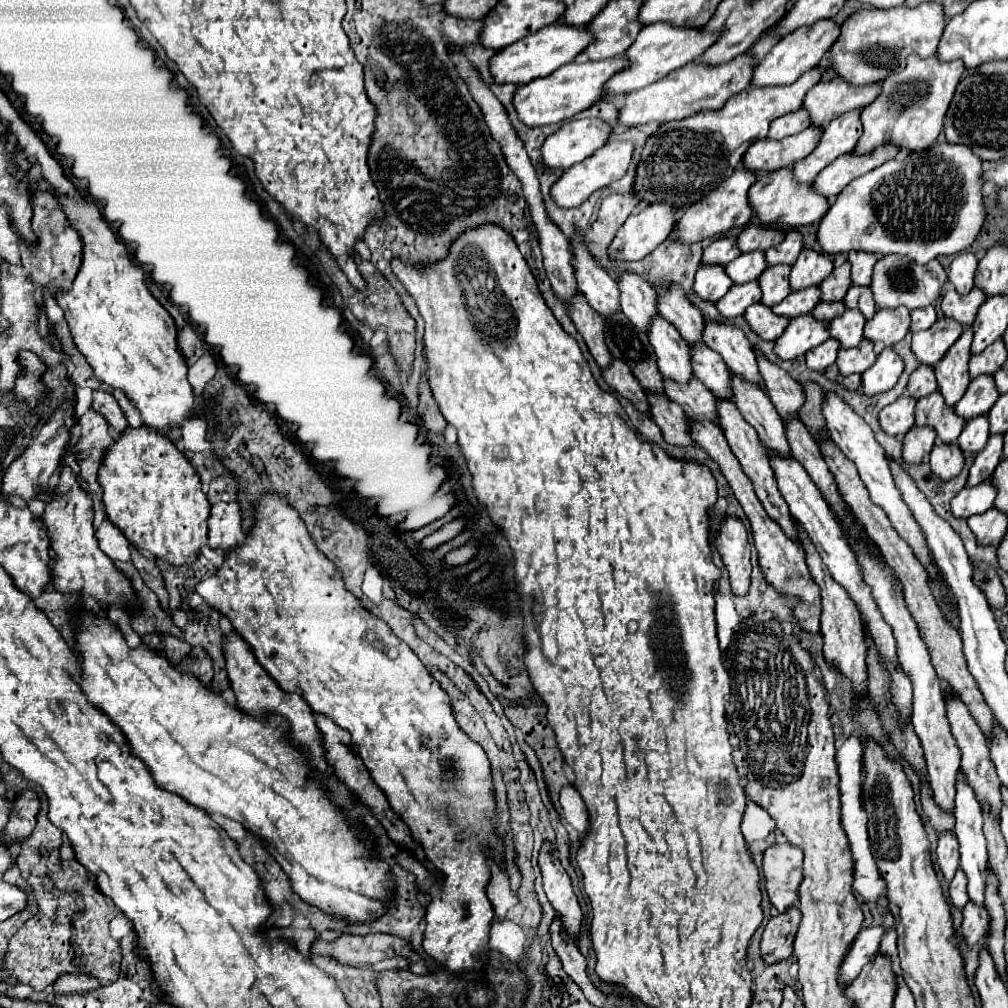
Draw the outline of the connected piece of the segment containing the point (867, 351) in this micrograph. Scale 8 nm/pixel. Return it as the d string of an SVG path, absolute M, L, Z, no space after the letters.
M864 339L860 345L852 349L840 349L836 365L840 367L842 375L852 375L852 373L864 373L872 363L876 361L874 353L874 343Z

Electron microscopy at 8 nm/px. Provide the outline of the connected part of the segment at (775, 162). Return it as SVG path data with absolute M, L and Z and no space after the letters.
M808 127L804 133L786 137L784 141L760 139L744 155L744 165L758 173L776 171L780 167L790 167L796 161L808 157L816 149L822 127Z

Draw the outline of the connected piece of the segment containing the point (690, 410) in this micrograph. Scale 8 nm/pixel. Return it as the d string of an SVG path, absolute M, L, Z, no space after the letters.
M692 377L688 385L676 385L676 381L664 381L664 393L668 399L682 405L688 417L694 419L710 419L718 423L716 419L716 397L704 389L704 383L698 377Z

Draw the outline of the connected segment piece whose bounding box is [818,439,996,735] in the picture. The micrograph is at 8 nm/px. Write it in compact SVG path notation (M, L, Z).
M822 439L818 441L818 447L820 447L820 453L830 469L830 473L834 475L834 481L840 489L840 495L842 499L848 503L848 507L852 509L854 517L858 517L860 525L866 529L866 535L876 543L880 545L880 553L882 557L886 559L886 563L896 571L902 587L904 587L904 597L906 597L906 605L908 605L908 611L910 615L914 617L916 625L918 625L918 631L920 631L920 637L924 639L926 647L928 647L928 653L930 653L930 661L938 673L940 679L944 679L952 689L954 693L966 703L970 715L974 717L974 721L978 721L980 729L984 731L984 735L988 735L992 731L992 725L994 725L994 713L990 711L988 703L984 701L984 695L980 693L974 677L970 675L968 667L966 667L966 659L964 659L964 653L962 653L962 639L960 639L960 633L956 627L952 627L942 615L940 615L940 609L938 609L938 603L934 601L932 593L930 593L930 587L928 587L928 581L926 581L926 569L920 565L920 561L916 559L916 555L912 553L912 549L908 547L908 543L896 533L896 529L892 527L892 523L888 521L888 515L870 501L870 495L856 471L856 467L852 465L850 459L844 457L844 453L840 453L840 449L836 447L836 443L832 439Z

